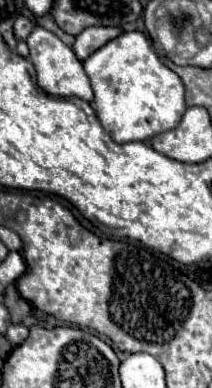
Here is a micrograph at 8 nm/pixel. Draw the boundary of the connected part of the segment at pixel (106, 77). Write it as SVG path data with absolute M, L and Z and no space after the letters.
M125 31L83 61L95 93L93 109L115 143L149 141L179 125L185 105L181 77L165 67L141 31Z

